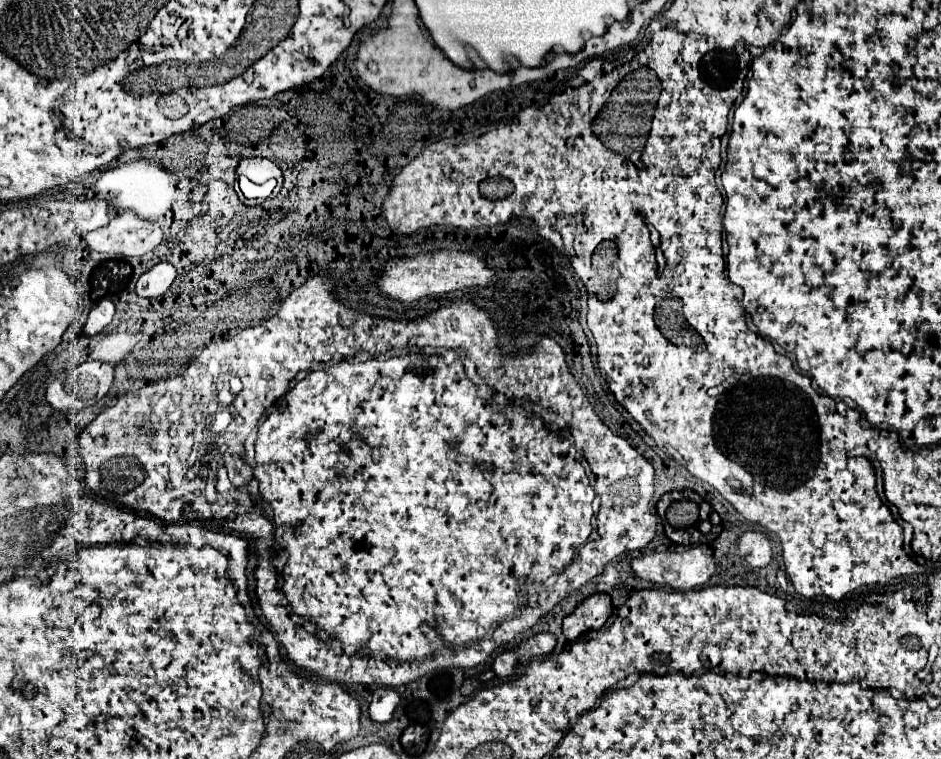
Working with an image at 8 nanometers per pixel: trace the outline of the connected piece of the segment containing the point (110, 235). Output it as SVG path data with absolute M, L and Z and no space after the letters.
M125 211L113 217L107 227L91 231L85 239L89 249L99 253L141 257L161 243L163 233L157 223L139 219L133 211Z

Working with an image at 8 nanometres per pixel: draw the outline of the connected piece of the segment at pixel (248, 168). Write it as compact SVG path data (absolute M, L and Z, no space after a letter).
M263 157L241 159L241 161L239 161L239 167L237 167L237 173L239 173L239 175L249 177L253 183L265 183L265 181L267 181L267 179L271 179L271 177L275 177L279 185L283 183L281 169L279 169L273 161L263 159Z

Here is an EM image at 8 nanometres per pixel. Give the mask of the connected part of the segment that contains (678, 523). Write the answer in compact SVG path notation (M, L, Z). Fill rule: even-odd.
M675 501L669 505L665 519L671 527L687 529L697 523L699 519L699 505L695 501Z

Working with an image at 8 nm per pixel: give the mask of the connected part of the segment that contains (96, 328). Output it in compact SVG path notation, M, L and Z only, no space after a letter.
M101 299L101 301L91 309L91 313L89 313L89 317L87 317L87 323L85 323L83 333L85 333L87 337L93 337L93 335L101 333L101 331L111 323L113 313L115 313L113 303L111 303L109 299Z

